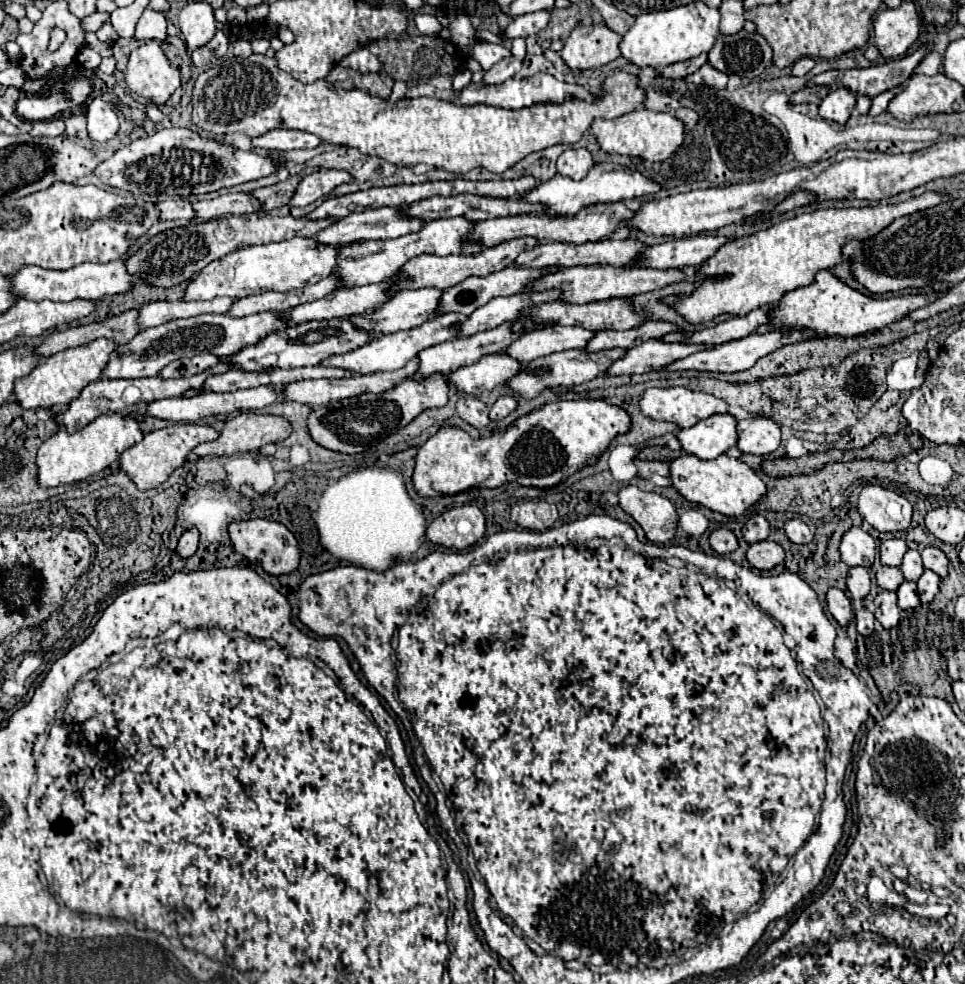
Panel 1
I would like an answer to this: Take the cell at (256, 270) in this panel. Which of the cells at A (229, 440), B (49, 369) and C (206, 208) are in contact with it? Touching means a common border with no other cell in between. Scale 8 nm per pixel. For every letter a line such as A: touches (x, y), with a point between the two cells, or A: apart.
A: apart
B: apart
C: apart

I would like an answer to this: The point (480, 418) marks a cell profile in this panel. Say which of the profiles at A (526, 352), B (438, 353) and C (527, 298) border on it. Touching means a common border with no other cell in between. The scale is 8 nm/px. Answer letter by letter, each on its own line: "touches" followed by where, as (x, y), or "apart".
A: apart
B: apart
C: apart

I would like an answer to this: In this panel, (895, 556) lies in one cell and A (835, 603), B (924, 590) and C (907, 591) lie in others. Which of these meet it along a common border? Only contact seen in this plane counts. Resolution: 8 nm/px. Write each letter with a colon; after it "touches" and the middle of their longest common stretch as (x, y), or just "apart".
A: apart
B: apart
C: apart

